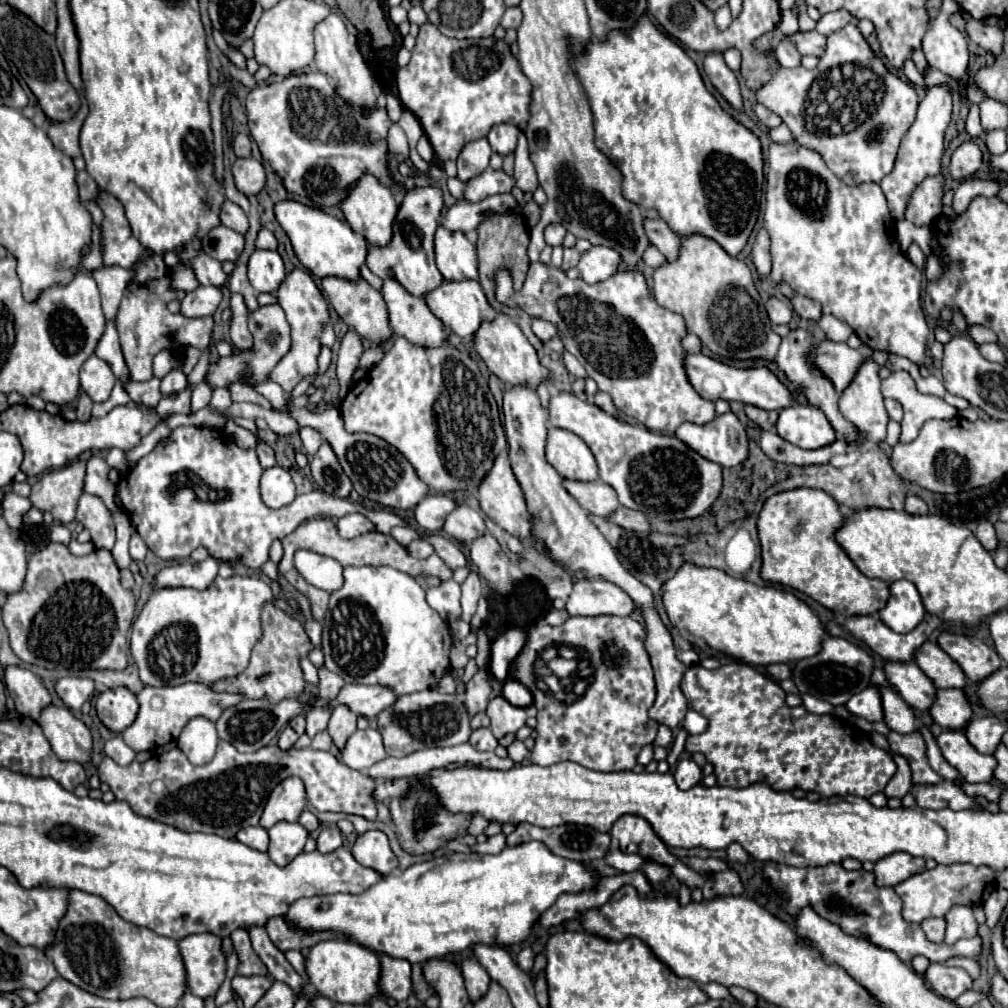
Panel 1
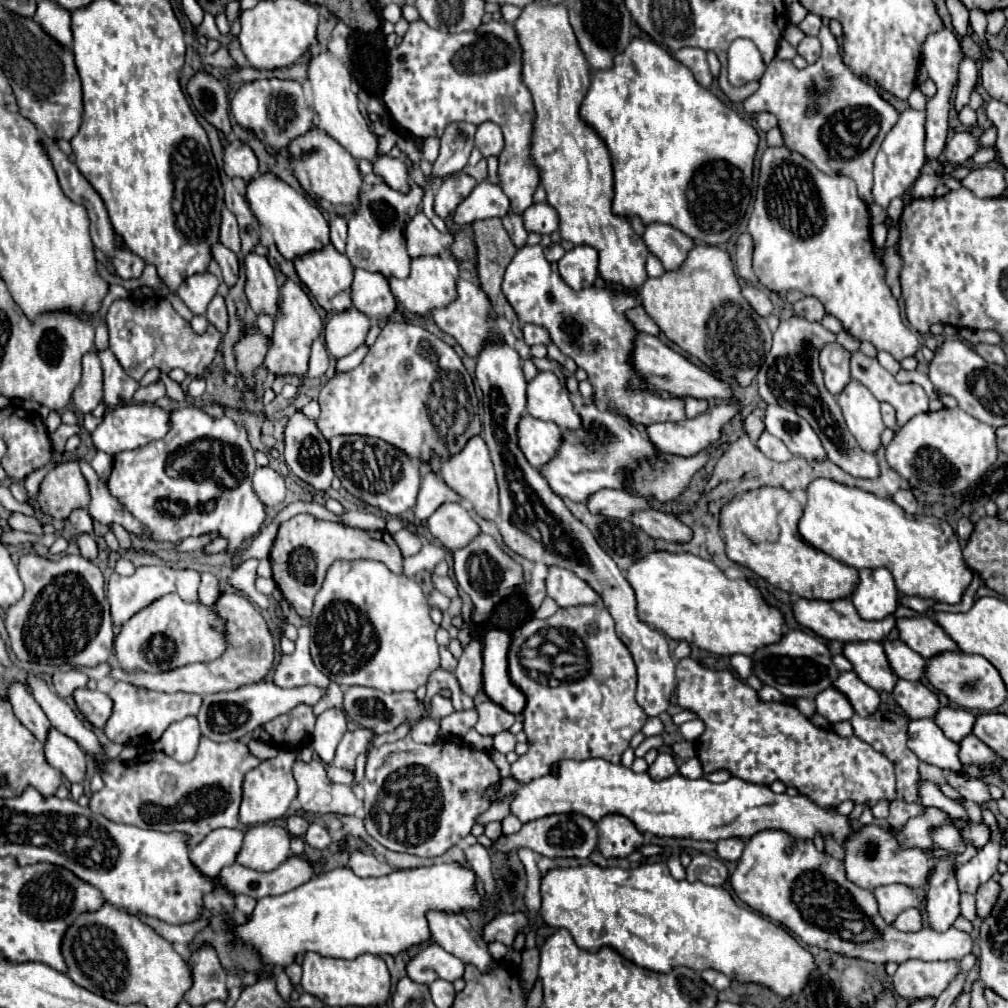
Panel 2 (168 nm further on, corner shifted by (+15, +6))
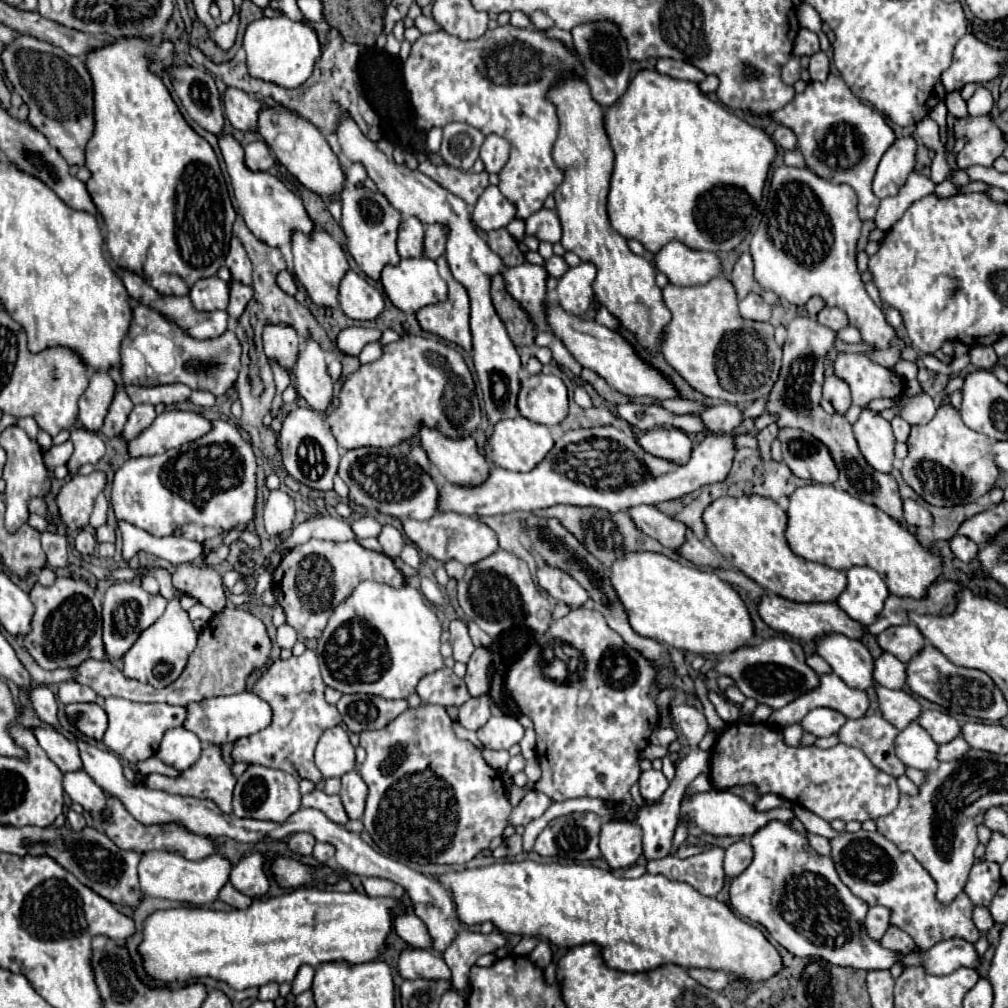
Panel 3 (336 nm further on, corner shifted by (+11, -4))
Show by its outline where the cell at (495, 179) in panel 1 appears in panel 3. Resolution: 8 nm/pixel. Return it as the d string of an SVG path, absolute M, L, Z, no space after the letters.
M429 224L425 232L425 256L431 260L437 260L445 252L445 244L449 238L447 224Z

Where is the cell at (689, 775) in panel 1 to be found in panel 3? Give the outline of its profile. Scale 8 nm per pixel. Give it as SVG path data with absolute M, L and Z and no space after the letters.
M645 770L639 778L641 784L641 796L645 800L659 800L663 796L663 792L669 786L669 780L665 778L665 774L661 770Z

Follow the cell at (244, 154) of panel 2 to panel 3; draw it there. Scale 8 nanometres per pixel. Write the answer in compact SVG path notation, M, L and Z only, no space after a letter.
M251 142L245 146L245 164L253 172L267 172L275 164L275 158L265 142Z

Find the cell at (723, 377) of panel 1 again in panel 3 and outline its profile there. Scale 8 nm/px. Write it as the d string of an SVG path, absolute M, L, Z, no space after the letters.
M547 304L547 322L551 326L551 332L557 338L561 338L565 348L575 356L575 360L581 366L595 370L599 376L603 376L607 380L609 386L613 386L621 394L627 394L627 396L649 396L649 398L657 398L657 400L679 398L679 390L675 388L671 378L665 376L653 364L645 362L637 354L635 346L629 340L625 340L619 332L609 330L609 328L597 324L591 318L581 318L581 316L567 314L563 308L551 306L551 304Z

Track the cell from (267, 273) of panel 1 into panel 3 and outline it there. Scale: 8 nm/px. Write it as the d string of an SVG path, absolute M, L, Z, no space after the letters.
M265 324L263 348L269 358L275 358L283 368L291 370L299 350L299 336L289 324Z

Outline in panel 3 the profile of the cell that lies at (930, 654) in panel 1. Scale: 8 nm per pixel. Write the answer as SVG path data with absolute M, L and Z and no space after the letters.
M883 652L877 660L875 660L875 670L873 670L873 678L879 686L891 688L891 690L901 690L907 682L907 674L905 674L905 664L895 658L889 652Z

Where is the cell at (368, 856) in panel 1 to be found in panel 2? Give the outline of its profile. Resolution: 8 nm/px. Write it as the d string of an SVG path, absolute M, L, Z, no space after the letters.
M357 850L351 852L349 868L361 878L377 878L377 876L387 876L389 872L393 872L393 868L387 862L381 864L381 860L375 854L363 854Z

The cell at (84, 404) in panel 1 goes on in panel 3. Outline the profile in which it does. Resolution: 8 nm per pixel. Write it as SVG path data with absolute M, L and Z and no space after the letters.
M73 428L71 442L75 444L75 452L69 458L69 472L71 474L75 474L81 464L85 464L85 462L95 464L105 454L105 444L99 438L99 434L95 434L95 432L89 432L83 428Z

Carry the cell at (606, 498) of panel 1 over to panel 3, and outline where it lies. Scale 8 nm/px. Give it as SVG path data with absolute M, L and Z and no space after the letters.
M633 506L627 510L627 514L643 534L659 540L667 548L677 550L677 546L685 542L685 526L659 512L655 506Z

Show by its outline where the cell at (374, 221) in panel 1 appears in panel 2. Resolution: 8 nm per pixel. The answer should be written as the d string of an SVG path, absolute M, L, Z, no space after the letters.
M311 126L309 132L293 138L289 142L289 166L303 186L303 190L315 200L319 208L329 214L351 214L359 206L359 190L361 190L361 174L357 168L357 160L341 148L329 134L321 132L317 126Z

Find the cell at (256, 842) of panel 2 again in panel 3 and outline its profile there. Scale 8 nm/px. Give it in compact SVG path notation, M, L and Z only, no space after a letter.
M253 852L241 858L229 876L229 882L243 894L251 898L261 898L269 890L269 876L267 876L267 858L261 852Z

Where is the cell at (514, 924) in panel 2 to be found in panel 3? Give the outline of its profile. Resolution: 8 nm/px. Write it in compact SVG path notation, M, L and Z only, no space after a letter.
M459 930L457 938L453 940L453 944L443 954L443 960L453 970L451 988L465 996L467 990L469 990L467 976L469 976L469 970L475 964L475 960L479 956L483 956L483 954L497 952L499 948L511 948L507 936L501 934L499 930L495 930L491 934Z

